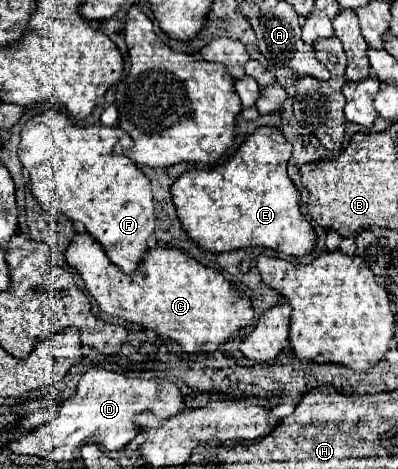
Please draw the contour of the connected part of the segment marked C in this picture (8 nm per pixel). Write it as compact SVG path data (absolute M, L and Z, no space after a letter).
M76 233L66 249L66 261L82 275L86 291L106 315L152 329L160 337L180 343L186 353L212 353L254 319L252 303L242 291L180 249L150 249L138 269L126 275L108 259L96 239Z

